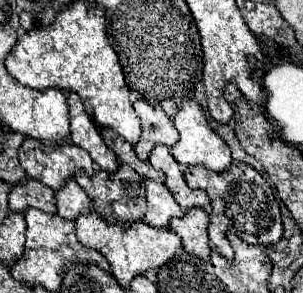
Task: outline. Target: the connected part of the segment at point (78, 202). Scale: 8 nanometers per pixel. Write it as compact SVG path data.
M69 178L65 186L55 192L55 200L57 200L57 214L67 220L75 220L81 212L89 210L91 206L91 198L75 182L75 178Z

